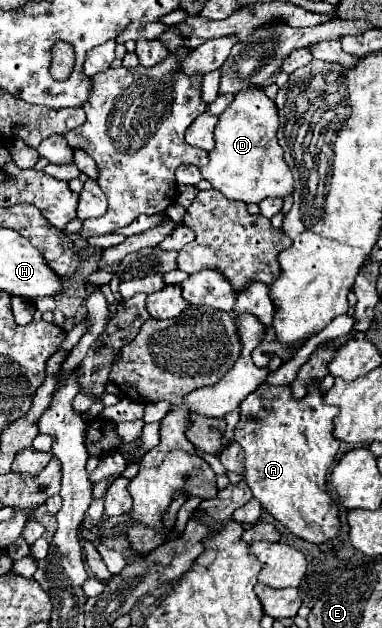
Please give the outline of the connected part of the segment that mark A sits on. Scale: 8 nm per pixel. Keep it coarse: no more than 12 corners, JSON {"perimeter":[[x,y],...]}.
{"perimeter":[[262,384],[234,440],[254,498],[298,538],[340,534],[338,408]]}

